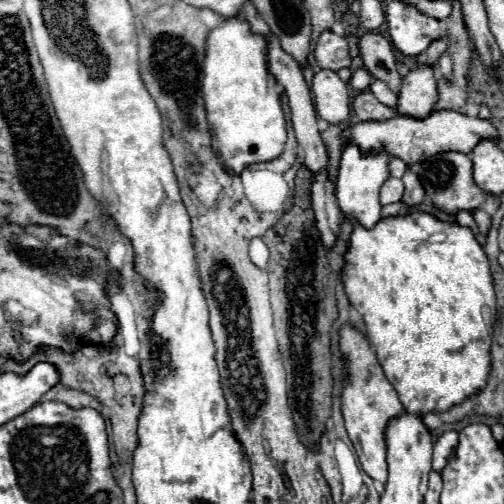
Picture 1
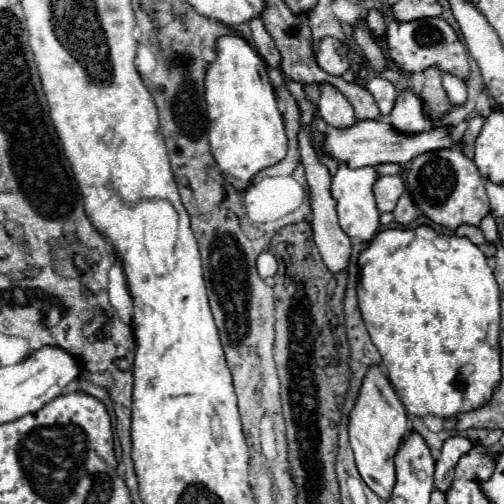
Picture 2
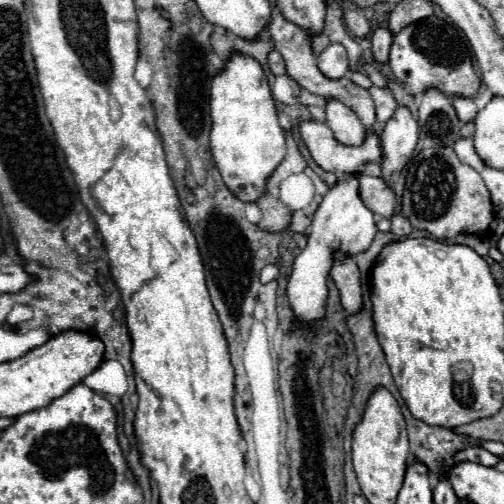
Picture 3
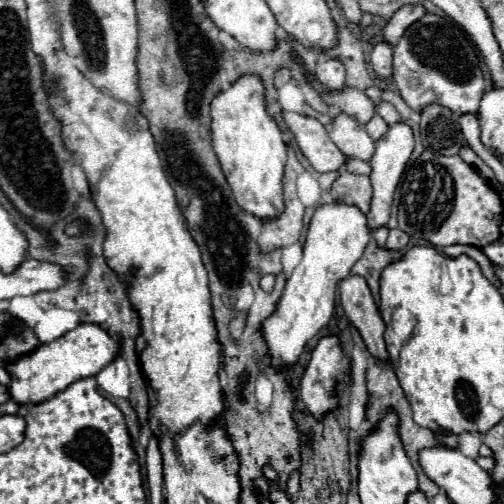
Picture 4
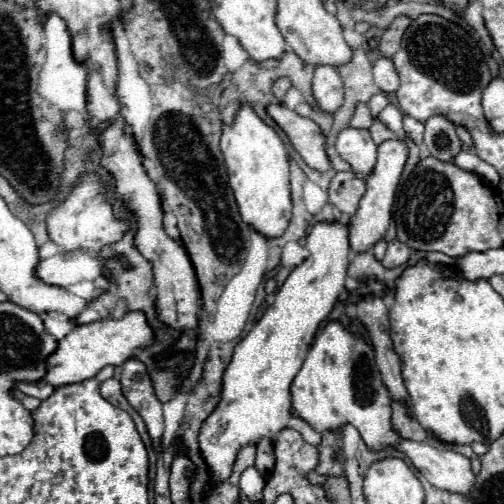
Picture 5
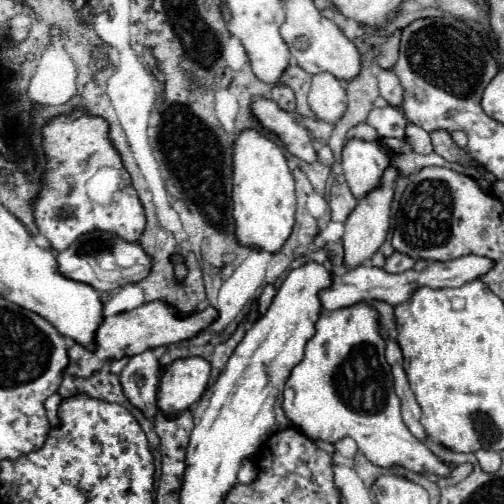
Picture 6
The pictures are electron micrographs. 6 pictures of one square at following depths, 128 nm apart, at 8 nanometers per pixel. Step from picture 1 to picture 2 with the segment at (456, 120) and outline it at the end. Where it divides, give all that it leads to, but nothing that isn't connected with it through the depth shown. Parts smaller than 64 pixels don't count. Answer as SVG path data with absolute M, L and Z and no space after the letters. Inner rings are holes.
M362 120L346 130L328 126L322 152L326 156L336 158L342 164L348 164L350 168L362 168L362 166L378 166L378 164L386 164L386 162L404 164L428 150L440 150L440 148L450 148L450 146L452 146L452 140L450 140L450 134L446 128L434 128L430 132L408 136L408 134L398 134L390 124L382 124L376 120Z

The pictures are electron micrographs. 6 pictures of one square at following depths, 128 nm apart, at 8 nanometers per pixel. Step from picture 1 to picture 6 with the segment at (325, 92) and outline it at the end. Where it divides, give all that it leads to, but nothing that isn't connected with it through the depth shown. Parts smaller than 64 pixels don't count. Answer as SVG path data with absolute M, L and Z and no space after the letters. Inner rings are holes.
M350 140L342 150L342 170L358 200L380 186L382 174L388 166L390 158L378 142Z

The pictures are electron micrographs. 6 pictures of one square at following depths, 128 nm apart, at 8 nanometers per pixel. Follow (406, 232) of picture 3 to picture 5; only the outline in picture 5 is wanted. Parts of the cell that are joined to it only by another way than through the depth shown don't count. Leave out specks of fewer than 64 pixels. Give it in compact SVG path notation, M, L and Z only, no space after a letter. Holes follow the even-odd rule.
M392 240L388 244L388 250L386 250L386 256L382 260L382 266L386 268L396 268L396 266L402 266L410 260L410 248L406 244L402 244L400 240Z

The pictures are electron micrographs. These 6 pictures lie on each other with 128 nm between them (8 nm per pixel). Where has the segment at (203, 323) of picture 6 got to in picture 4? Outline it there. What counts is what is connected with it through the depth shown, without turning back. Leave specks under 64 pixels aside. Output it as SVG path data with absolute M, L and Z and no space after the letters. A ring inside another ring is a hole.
M80 324L78 328L66 332L54 342L42 344L36 352L22 356L18 362L8 364L12 384L8 388L12 400L20 406L24 404L40 404L52 398L56 392L64 390L76 380L96 376L102 368L106 368L120 352L120 340L110 336L110 332L100 324Z

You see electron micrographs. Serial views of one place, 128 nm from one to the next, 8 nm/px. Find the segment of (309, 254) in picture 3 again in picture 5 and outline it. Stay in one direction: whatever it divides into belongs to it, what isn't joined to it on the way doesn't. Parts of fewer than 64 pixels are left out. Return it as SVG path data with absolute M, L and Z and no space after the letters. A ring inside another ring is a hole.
M338 222L316 224L306 238L306 248L310 256L292 270L282 288L274 294L274 302L264 316L234 348L232 362L222 376L220 404L200 428L198 444L210 472L212 488L230 478L232 464L242 446L258 444L262 438L272 440L284 428L298 430L312 446L320 446L322 442L322 436L292 412L290 384L298 374L320 324L344 290L350 264L348 226Z

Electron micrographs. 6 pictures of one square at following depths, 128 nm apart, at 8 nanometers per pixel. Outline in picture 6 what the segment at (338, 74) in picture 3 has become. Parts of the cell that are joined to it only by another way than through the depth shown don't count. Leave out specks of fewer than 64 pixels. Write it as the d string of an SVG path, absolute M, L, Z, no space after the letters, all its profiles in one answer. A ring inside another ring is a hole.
M328 72L316 74L312 76L308 104L318 120L336 124L336 120L340 120L346 108L346 88Z

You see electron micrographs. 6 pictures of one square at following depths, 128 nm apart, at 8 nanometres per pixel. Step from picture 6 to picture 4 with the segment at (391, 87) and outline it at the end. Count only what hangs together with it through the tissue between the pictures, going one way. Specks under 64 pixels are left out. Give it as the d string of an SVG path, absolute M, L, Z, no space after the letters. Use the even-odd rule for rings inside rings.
M386 42L374 46L374 50L370 54L370 64L378 78L388 80L392 76L392 46Z

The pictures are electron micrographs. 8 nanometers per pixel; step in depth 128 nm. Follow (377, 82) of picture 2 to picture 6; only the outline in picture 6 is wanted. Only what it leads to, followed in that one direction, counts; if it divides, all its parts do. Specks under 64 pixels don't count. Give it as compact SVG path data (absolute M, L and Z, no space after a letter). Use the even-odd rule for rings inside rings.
M386 106L386 108L372 108L366 124L372 124L372 128L376 128L380 138L404 138L404 128L408 120L404 118L404 112L400 108Z

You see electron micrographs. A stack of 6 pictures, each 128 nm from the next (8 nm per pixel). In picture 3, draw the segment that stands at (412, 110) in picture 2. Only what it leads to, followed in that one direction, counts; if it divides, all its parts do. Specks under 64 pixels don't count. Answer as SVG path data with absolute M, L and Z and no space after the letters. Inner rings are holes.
M398 108L394 116L386 122L384 132L380 136L382 158L378 164L382 170L382 180L394 184L398 172L412 156L416 142L418 142L418 122L412 118L408 108Z

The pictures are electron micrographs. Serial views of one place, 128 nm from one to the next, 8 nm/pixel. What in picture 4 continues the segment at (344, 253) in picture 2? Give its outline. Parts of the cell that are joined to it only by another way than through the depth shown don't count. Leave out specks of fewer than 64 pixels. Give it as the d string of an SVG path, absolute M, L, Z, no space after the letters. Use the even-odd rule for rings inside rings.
M362 276L344 278L340 282L340 302L350 322L358 328L368 352L374 358L388 362L388 352L384 344L384 320L366 280Z

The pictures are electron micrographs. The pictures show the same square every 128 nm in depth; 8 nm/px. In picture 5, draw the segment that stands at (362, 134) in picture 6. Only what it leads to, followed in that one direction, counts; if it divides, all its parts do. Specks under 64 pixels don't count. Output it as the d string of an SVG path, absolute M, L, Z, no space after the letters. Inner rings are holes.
M358 104L356 114L354 114L350 126L352 126L352 128L364 128L364 130L368 130L368 128L372 126L372 122L374 122L374 118L372 118L368 106L366 106L366 104Z

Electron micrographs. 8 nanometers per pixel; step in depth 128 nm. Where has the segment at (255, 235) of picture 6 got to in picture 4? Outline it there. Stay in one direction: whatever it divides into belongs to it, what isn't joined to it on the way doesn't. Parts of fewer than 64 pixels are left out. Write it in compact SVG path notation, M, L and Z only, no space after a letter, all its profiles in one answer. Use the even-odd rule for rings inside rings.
M248 74L242 76L236 84L232 84L228 90L220 92L212 100L212 144L214 152L222 164L224 176L232 188L232 194L240 208L260 220L270 220L280 216L284 212L284 196L282 196L282 176L286 166L286 144L282 142L282 132L276 126L276 122L268 116L266 104L264 104L264 86L258 76Z

